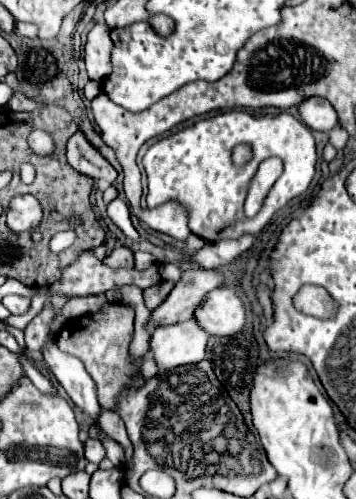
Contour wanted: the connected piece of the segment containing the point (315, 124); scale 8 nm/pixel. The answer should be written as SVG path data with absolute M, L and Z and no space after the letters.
M308 99L298 107L298 111L302 121L314 131L330 133L340 125L336 109L326 99Z

